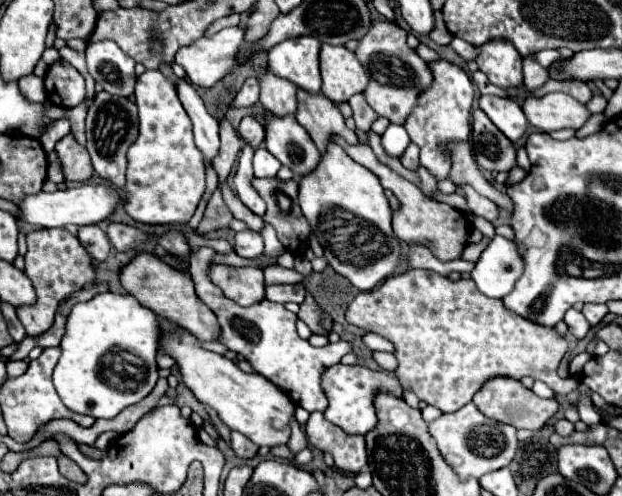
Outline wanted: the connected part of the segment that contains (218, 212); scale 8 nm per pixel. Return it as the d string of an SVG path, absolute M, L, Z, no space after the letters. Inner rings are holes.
M217 189L217 191L213 193L213 197L209 199L209 203L207 203L203 221L199 223L197 231L203 235L203 233L211 231L213 227L225 227L223 223L229 223L231 219L233 219L233 215L231 215L231 211L227 209L227 205L223 203L221 193L219 193L219 189Z

